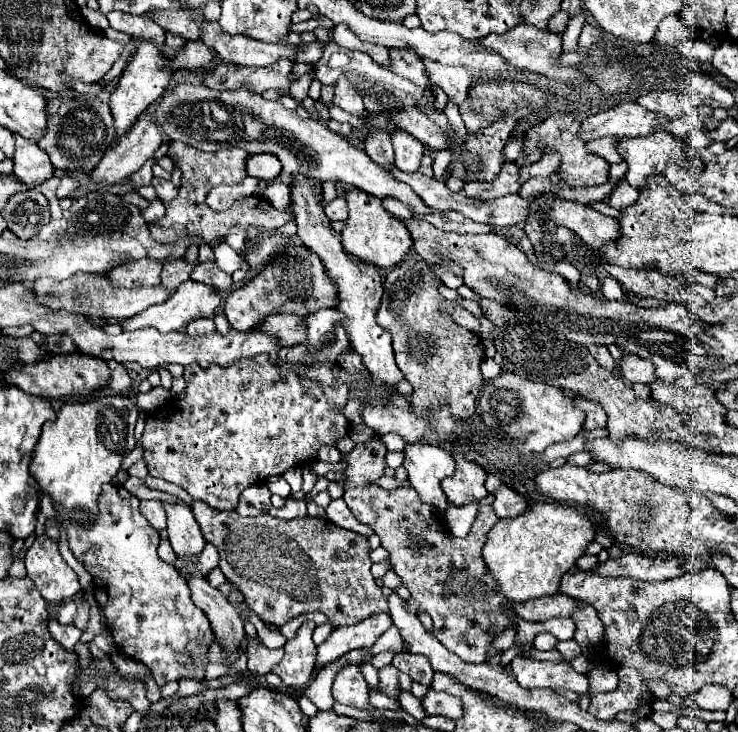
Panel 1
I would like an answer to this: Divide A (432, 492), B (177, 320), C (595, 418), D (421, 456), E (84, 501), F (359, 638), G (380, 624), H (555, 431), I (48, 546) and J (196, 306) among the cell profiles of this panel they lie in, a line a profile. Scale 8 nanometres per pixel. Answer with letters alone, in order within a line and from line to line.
A D
B J
C
E
F G
H
I

